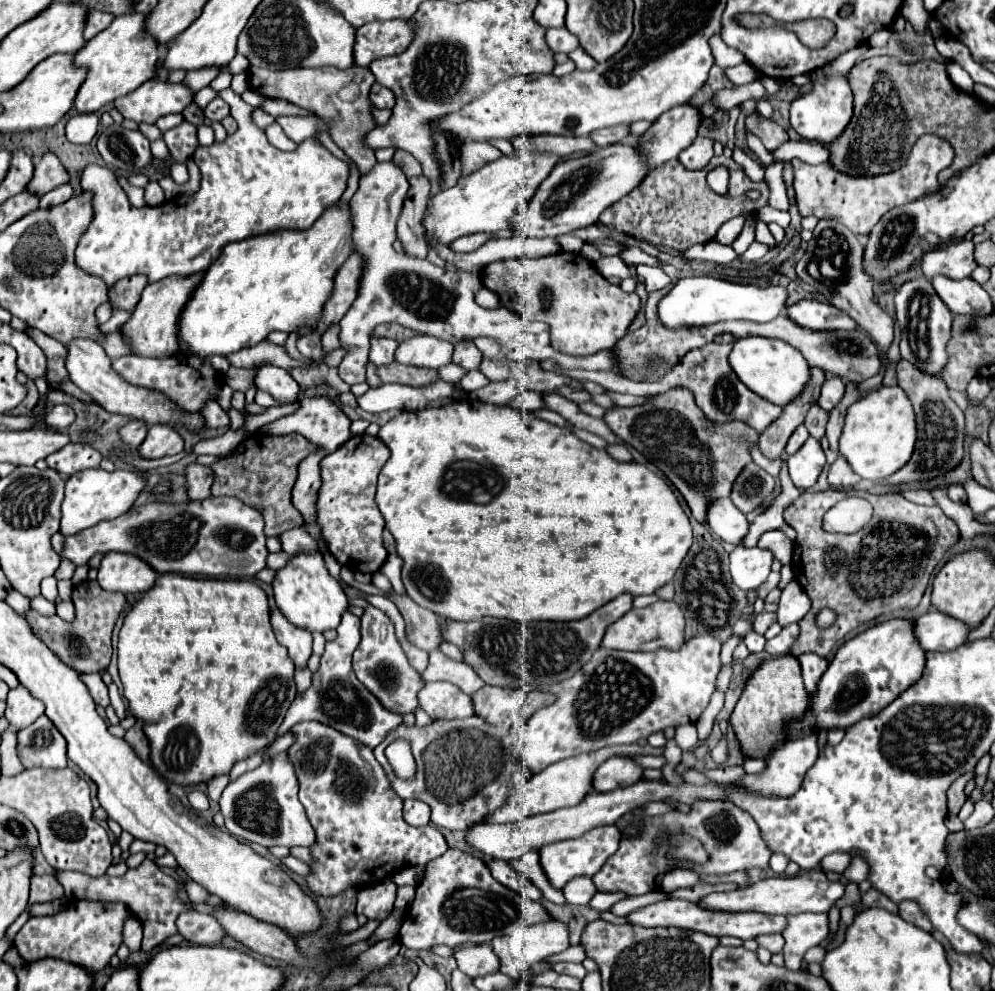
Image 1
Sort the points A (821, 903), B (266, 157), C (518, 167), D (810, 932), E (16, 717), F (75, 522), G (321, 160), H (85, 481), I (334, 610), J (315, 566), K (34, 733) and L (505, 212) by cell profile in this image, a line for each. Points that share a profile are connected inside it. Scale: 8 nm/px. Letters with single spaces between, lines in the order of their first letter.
A
B G
C L
D
E
F H
I J
K

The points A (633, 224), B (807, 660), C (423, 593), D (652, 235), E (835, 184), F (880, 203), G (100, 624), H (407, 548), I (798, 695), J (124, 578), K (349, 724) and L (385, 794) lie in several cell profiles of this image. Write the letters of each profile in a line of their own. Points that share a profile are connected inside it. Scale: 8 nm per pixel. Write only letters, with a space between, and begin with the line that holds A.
A D
B
C H
E F
G
I
J
K
L

